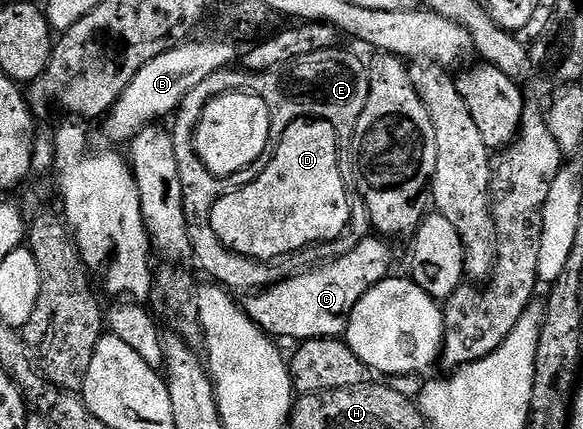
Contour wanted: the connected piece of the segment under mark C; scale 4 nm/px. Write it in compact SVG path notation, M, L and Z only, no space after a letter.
M368 236L345 256L284 278L266 290L248 293L245 301L247 314L276 340L295 338L294 341L300 343L318 338L343 338L353 308L357 308L361 296L392 273L390 245L392 243L382 237Z

